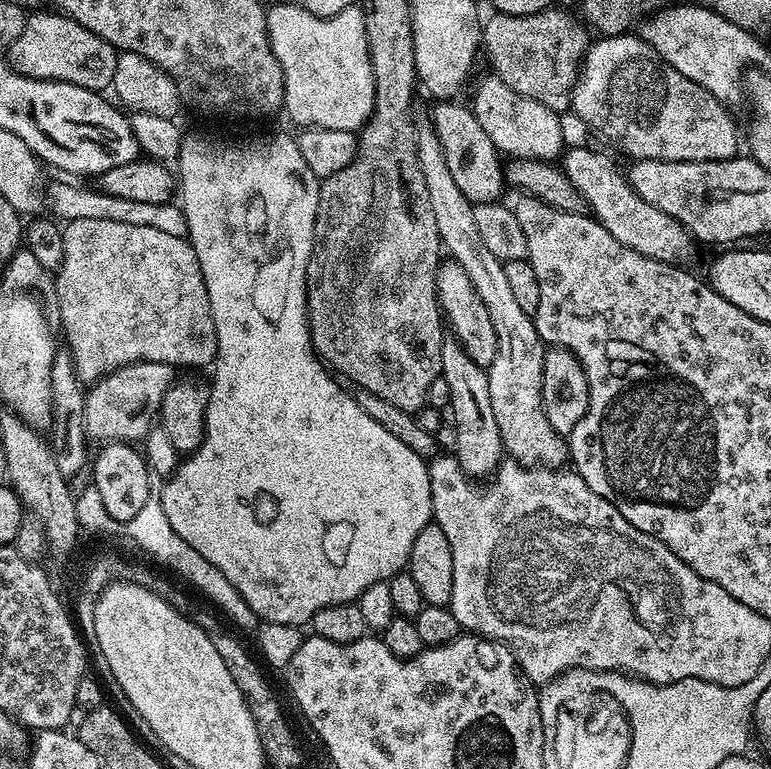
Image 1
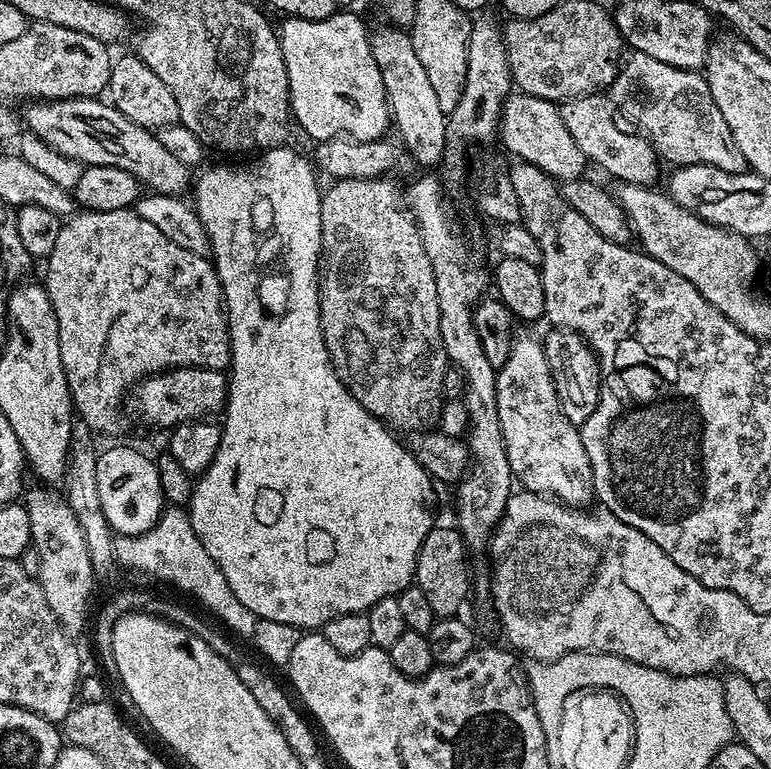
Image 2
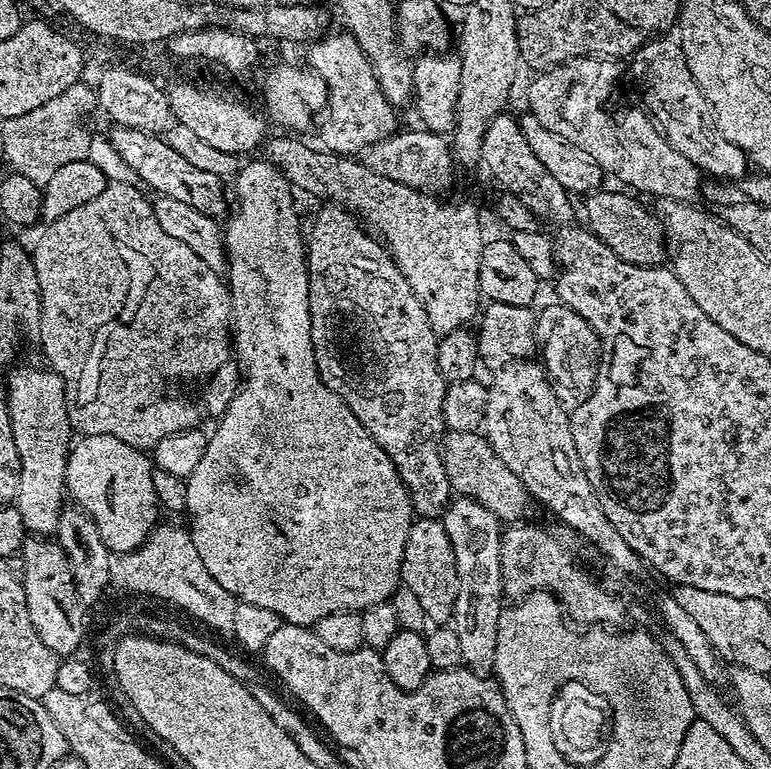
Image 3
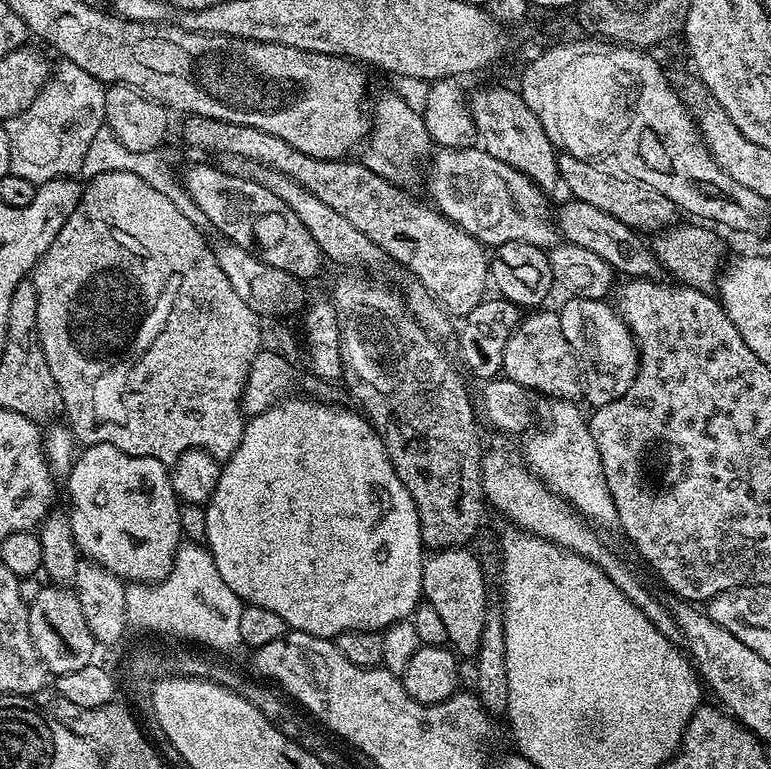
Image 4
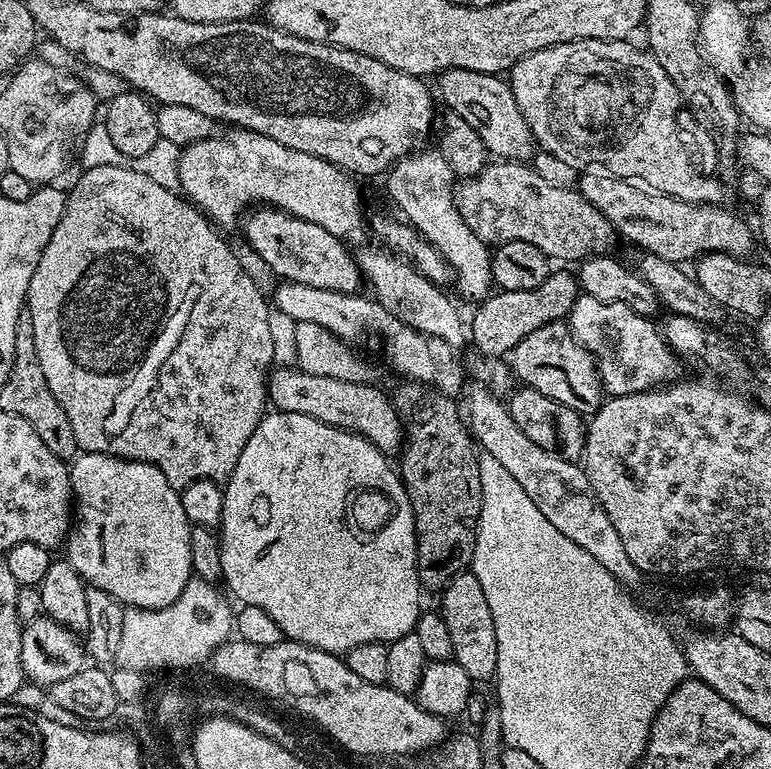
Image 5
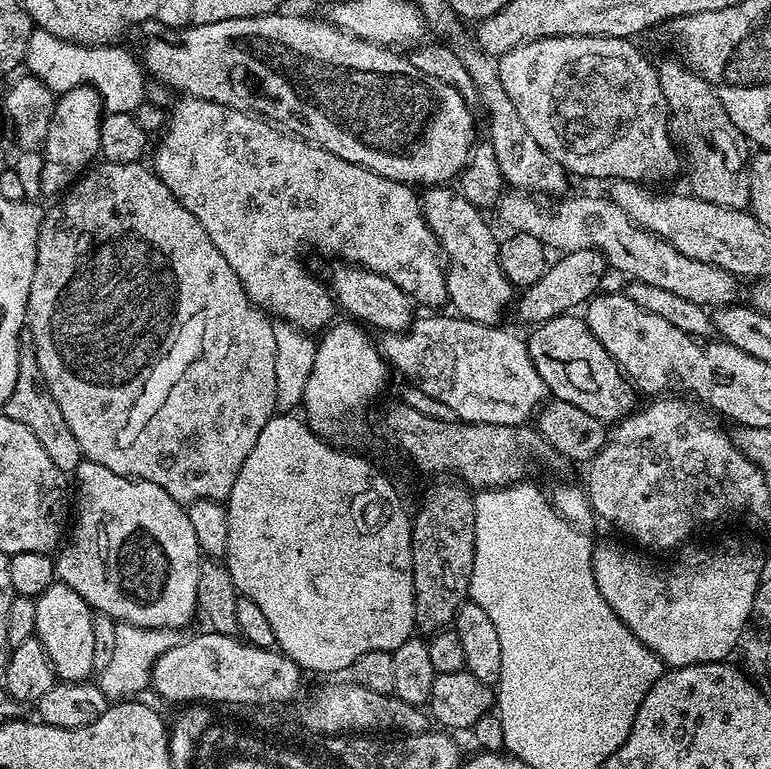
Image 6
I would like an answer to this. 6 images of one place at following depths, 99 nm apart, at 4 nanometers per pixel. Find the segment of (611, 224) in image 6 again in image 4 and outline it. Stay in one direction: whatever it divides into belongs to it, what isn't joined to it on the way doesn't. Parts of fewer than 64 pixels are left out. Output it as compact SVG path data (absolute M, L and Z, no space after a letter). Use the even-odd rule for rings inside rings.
M483 147L471 148L436 148L431 153L430 163L426 168L426 184L432 195L431 203L437 212L452 224L456 224L466 234L470 234L478 243L485 246L495 246L506 242L530 242L530 246L538 246L545 250L551 249L557 243L558 233L554 223L553 209L548 209L549 197L526 174L506 166L506 162L498 162Z

